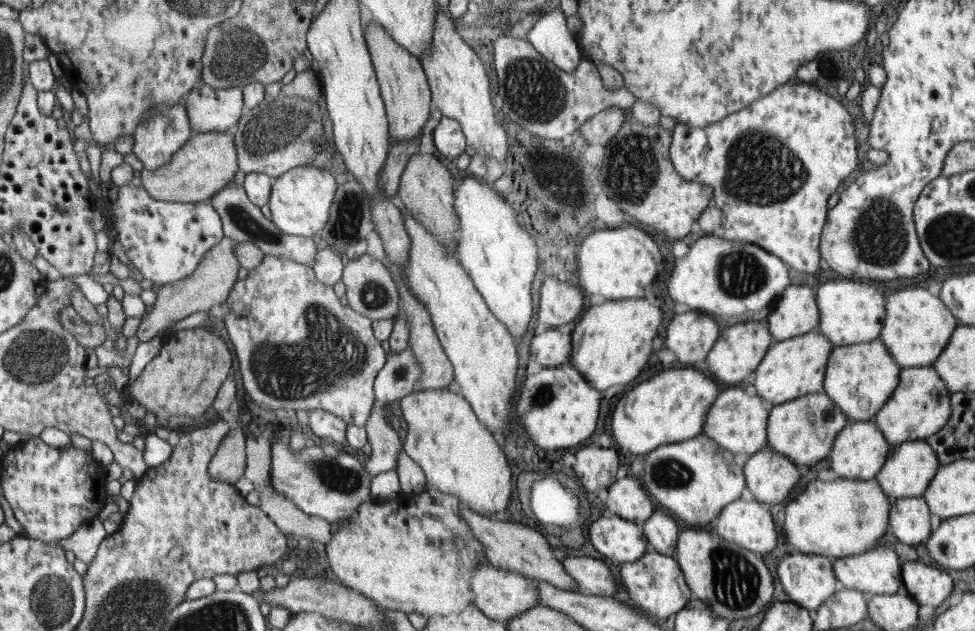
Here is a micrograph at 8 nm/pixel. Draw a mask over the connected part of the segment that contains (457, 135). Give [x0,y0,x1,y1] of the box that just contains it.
[433,116,469,160]

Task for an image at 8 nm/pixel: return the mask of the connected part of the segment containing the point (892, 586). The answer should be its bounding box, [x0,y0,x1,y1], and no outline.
[833,546,903,596]

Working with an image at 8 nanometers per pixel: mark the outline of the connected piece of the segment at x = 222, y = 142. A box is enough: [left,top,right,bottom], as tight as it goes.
[138,130,239,203]

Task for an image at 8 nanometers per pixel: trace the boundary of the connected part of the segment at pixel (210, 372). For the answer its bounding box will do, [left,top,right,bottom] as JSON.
[126,327,232,425]

